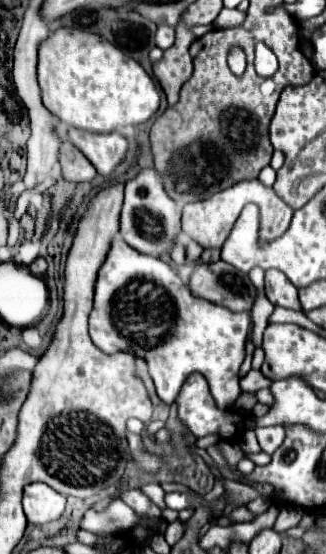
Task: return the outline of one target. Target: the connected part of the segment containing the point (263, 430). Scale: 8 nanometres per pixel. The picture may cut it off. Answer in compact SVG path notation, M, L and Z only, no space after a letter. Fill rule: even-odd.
M273 425L273 427L259 427L255 429L257 433L257 439L259 439L259 445L265 453L273 453L285 439L285 429L279 427L279 425Z

